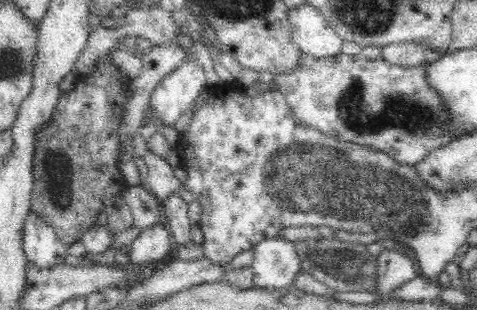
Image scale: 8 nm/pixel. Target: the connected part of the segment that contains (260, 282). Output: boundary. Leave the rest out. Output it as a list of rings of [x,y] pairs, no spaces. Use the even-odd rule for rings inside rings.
[[[282,236],[257,243],[254,246],[254,259],[250,266],[254,273],[253,286],[269,292],[292,287],[295,285],[297,275],[301,275],[302,272],[301,260],[297,254],[297,244]]]

